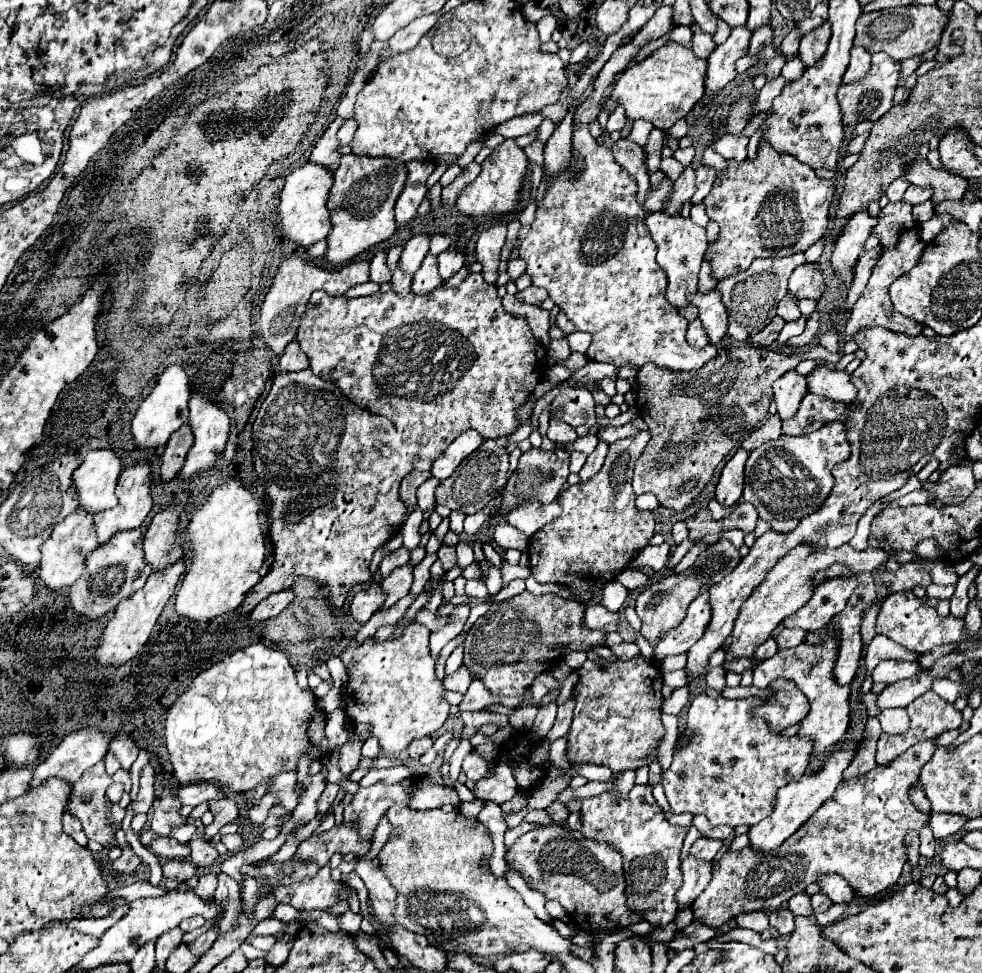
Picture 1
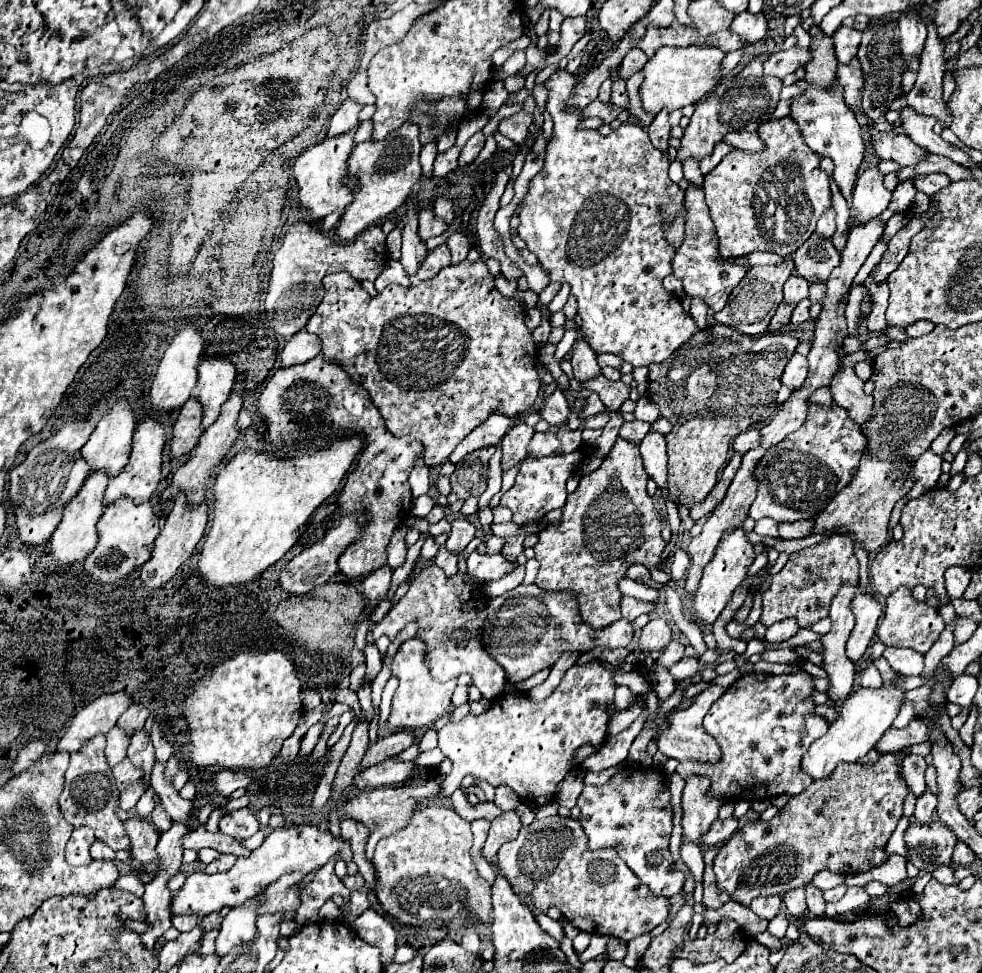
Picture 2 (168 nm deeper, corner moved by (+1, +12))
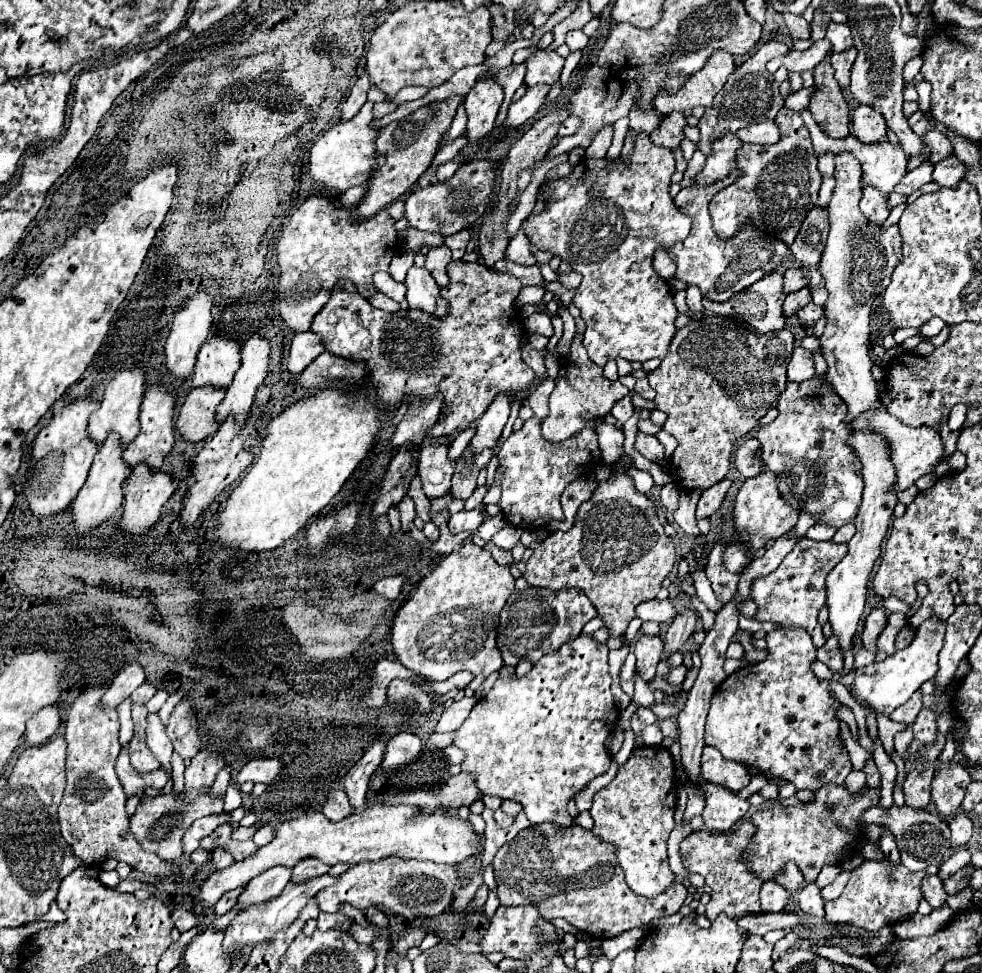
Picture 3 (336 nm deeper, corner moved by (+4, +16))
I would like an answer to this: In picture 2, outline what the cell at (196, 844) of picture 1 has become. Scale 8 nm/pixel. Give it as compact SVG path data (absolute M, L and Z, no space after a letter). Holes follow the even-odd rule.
M154 762L150 786L152 786L152 790L160 796L162 806L166 808L168 816L170 816L174 822L188 824L192 830L200 828L200 820L198 820L198 816L194 814L194 804L192 804L192 800L180 798L180 794L178 794L172 786L168 786L168 780L164 778L164 764Z

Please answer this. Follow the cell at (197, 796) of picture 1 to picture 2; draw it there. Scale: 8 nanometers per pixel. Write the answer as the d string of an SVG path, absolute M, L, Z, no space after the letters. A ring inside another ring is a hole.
M220 770L212 776L210 780L212 788L220 794L220 796L230 796L234 790L238 788L246 788L250 784L250 776L246 776L244 772L228 772L228 770Z

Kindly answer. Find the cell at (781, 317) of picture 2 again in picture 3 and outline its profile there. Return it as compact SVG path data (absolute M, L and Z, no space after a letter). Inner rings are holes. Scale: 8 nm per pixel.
M801 288L799 292L793 292L785 298L785 304L783 304L783 312L785 316L791 316L795 314L799 308L807 306L811 302L811 290L809 288Z

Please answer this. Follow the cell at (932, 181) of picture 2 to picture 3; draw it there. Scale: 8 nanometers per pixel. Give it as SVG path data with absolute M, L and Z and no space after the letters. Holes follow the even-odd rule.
M945 158L939 164L935 164L933 180L943 188L957 188L963 178L965 178L965 166L957 158Z

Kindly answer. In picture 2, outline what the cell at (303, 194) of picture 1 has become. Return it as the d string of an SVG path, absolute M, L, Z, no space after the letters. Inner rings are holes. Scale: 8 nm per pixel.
M346 132L344 136L324 138L320 144L302 152L294 162L294 178L298 184L298 204L304 212L310 214L312 220L322 220L336 210L344 210L352 202L352 192L340 182L340 176L346 174L348 152L354 148L354 132Z

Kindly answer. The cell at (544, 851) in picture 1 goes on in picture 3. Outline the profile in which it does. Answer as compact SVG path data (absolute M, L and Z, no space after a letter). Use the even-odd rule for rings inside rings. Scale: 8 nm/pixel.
M541 824L537 828L529 826L521 830L509 844L501 846L493 858L493 870L495 870L495 880L499 886L497 894L499 894L501 906L533 904L539 910L541 918L549 922L555 918L563 918L569 924L573 924L579 932L589 934L599 940L615 938L635 926L649 924L653 918L677 914L689 894L687 888L679 882L673 882L665 892L661 892L655 898L637 896L625 882L615 850L617 848L613 844L605 844L591 830L585 830L581 826L565 828L565 832L561 832L561 828L553 828L553 824Z

